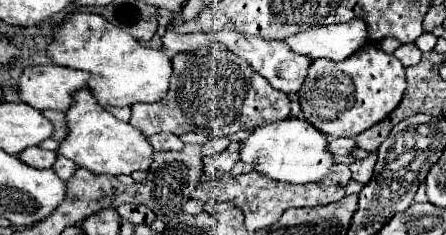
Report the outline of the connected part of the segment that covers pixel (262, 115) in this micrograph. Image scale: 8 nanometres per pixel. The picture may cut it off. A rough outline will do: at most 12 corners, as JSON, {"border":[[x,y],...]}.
{"border":[[175,54],[171,86],[131,106],[145,136],[223,138],[289,118],[247,60]]}

